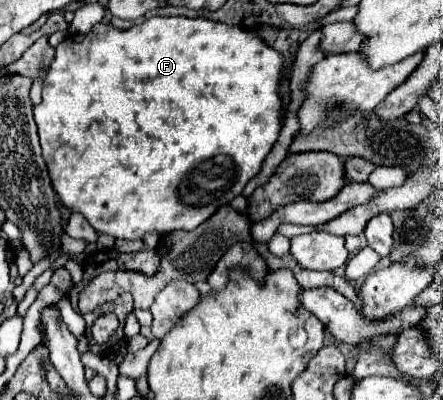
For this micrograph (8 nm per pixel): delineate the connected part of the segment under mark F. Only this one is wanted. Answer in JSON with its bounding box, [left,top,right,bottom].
[34,17,286,239]

